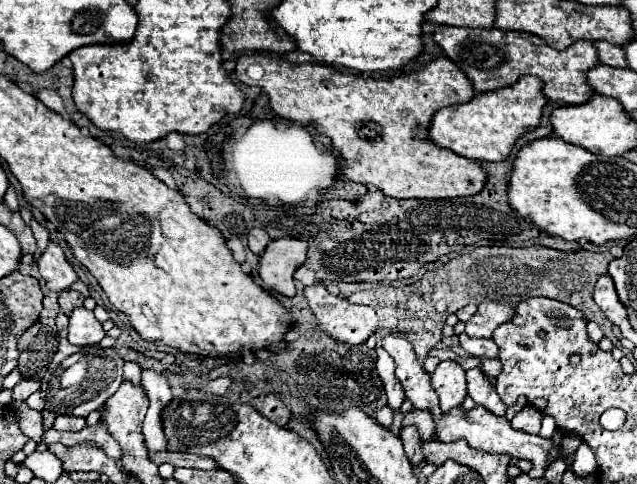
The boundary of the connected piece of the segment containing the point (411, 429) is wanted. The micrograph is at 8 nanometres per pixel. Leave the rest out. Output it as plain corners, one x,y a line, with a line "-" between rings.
414,425
402,427
400,439
402,439
404,451
406,451
412,467
418,467
424,461
424,453
422,453
422,441
420,441
420,435
416,433
416,427

